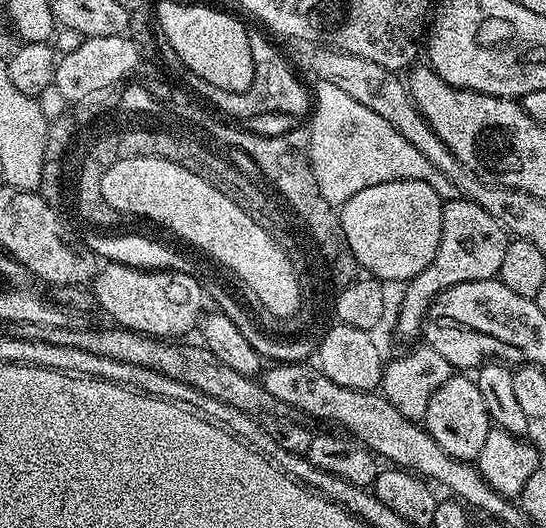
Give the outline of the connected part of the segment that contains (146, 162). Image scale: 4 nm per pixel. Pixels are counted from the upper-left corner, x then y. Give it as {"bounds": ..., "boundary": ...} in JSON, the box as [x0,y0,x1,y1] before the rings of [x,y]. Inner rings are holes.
{"bounds":[100,157,296,317],"boundary":[[[130,157],[112,163],[103,173],[100,183],[102,197],[108,205],[118,210],[119,214],[135,213],[138,217],[147,217],[166,229],[171,229],[178,237],[191,241],[198,249],[203,249],[210,257],[215,257],[226,269],[231,269],[248,288],[254,297],[274,317],[292,317],[295,312],[296,289],[291,279],[290,264],[281,257],[280,247],[274,246],[274,240],[266,237],[263,229],[258,229],[248,215],[242,214],[240,207],[229,205],[226,197],[218,197],[214,189],[209,189],[199,175],[193,174],[184,167],[159,157]]]}

